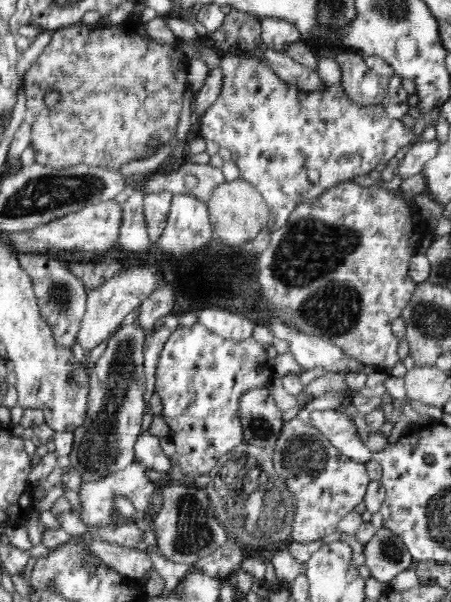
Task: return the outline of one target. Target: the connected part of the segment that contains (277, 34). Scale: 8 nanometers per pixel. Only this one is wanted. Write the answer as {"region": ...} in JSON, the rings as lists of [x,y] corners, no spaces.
{"region":[[[263,18],[261,27],[261,38],[266,48],[272,48],[281,53],[287,53],[291,42],[300,40],[300,32],[297,27],[280,18]]]}

